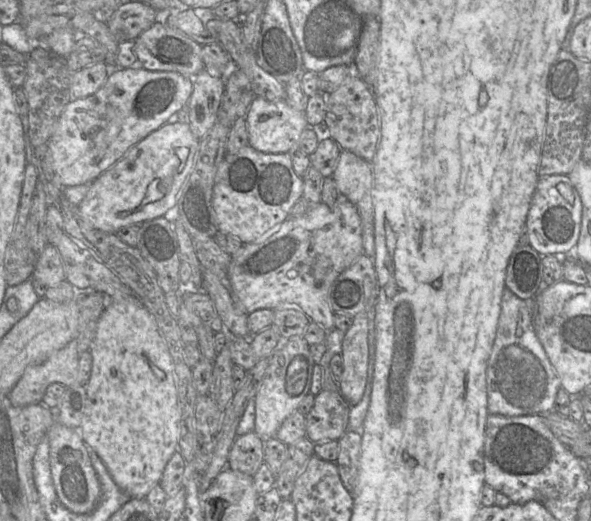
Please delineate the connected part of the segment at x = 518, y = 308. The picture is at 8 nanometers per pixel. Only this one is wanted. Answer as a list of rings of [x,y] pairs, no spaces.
[[[506,287],[488,360],[486,385],[489,414],[507,417],[546,414],[555,410],[556,397],[562,388],[559,376],[536,335],[530,303]]]

